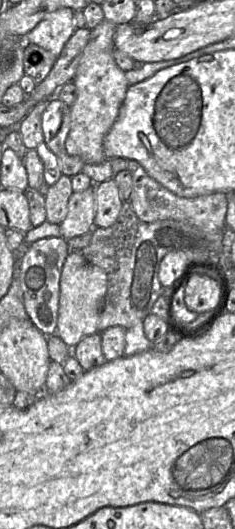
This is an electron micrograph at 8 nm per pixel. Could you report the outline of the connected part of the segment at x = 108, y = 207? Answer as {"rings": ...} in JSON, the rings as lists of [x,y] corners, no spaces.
{"rings":[[[114,178],[95,184],[94,190],[94,227],[108,228],[115,223],[122,208],[123,200],[120,191]]]}

